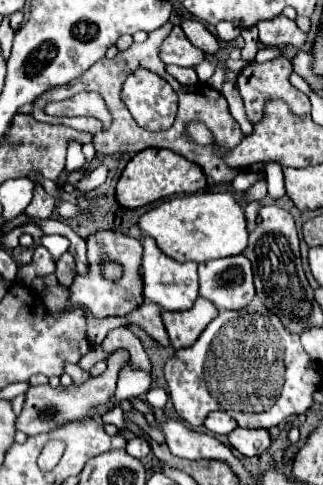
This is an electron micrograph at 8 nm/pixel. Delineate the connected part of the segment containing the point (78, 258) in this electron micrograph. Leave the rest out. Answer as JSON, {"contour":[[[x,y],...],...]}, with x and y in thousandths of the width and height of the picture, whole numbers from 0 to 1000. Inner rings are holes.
{"contour":[[[217,472],[217,480],[211,480],[211,497],[217,497],[217,509],[229,509],[235,559],[254,567],[254,563],[266,563],[266,546],[272,546],[272,538],[266,538],[266,501],[260,501],[260,493],[241,489],[223,472]]]}

